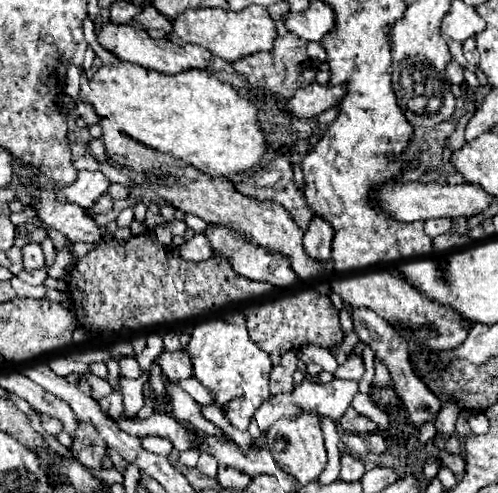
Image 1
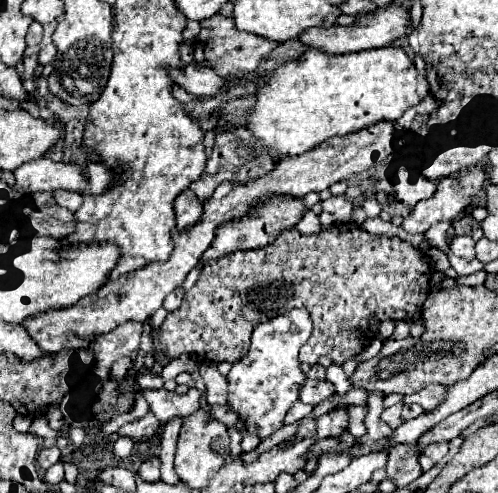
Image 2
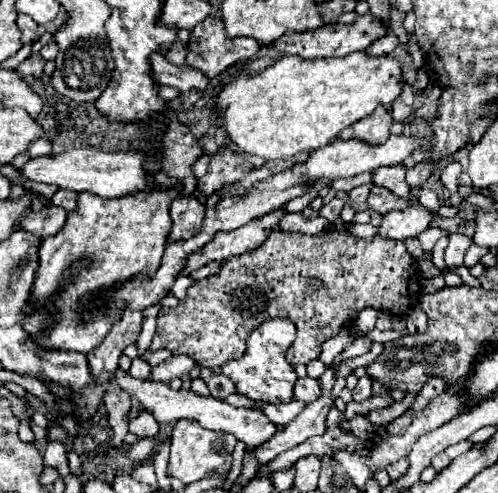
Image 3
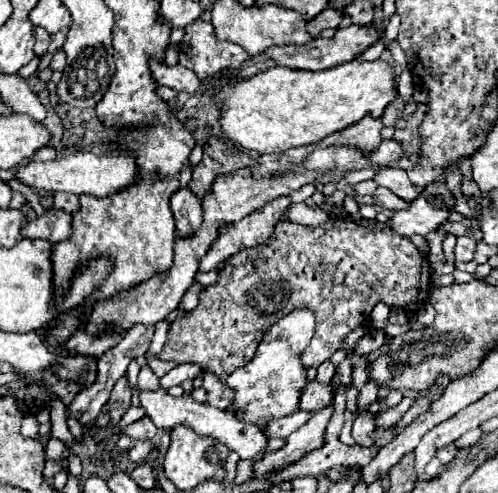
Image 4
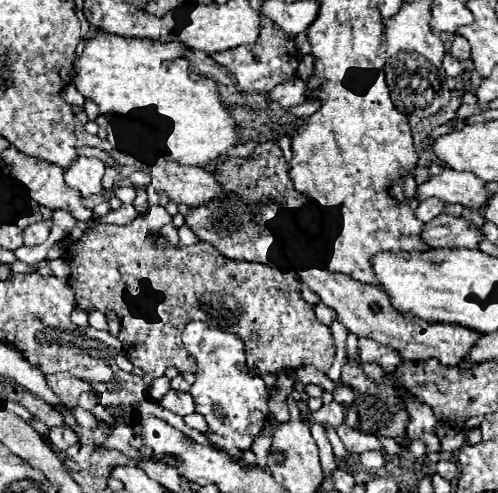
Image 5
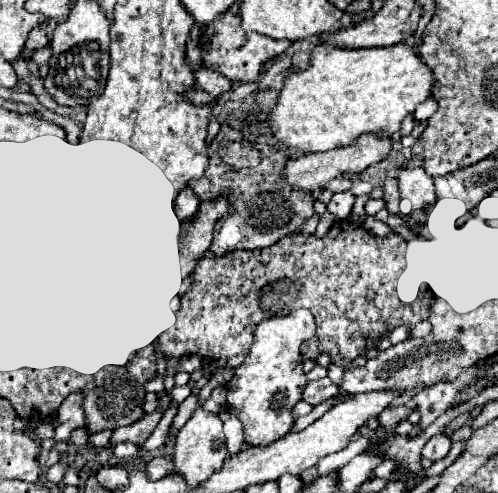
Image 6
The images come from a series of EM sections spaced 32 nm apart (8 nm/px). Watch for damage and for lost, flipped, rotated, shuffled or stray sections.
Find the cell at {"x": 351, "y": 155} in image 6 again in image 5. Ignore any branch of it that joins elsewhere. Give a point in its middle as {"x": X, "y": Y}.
{"x": 191, "y": 186}

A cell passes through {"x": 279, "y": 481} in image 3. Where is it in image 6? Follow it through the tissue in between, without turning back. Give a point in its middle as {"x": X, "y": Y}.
{"x": 290, "y": 485}

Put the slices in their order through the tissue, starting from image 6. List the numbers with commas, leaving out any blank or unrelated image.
6, 5, 2, 1, 4, 3

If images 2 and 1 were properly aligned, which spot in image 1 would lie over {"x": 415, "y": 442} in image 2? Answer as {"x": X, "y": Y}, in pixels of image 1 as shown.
{"x": 74, "y": 415}

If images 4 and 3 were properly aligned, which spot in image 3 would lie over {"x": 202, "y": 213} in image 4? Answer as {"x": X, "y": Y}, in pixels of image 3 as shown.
{"x": 201, "y": 219}

